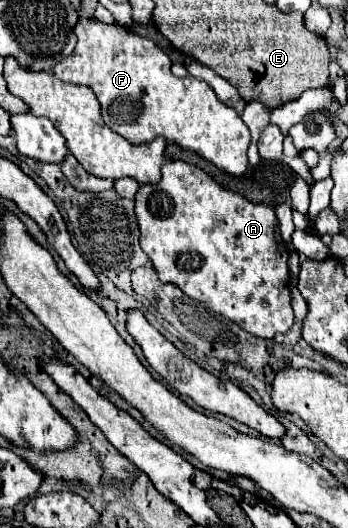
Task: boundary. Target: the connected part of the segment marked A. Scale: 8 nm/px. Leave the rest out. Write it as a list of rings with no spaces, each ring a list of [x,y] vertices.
[[[164,161],[160,183],[140,185],[136,193],[136,217],[140,223],[140,245],[162,281],[178,285],[188,297],[202,301],[208,309],[256,337],[272,339],[276,333],[286,333],[292,327],[288,249],[280,237],[278,217],[272,207],[250,203],[246,197],[220,187],[208,173],[194,165]]]

